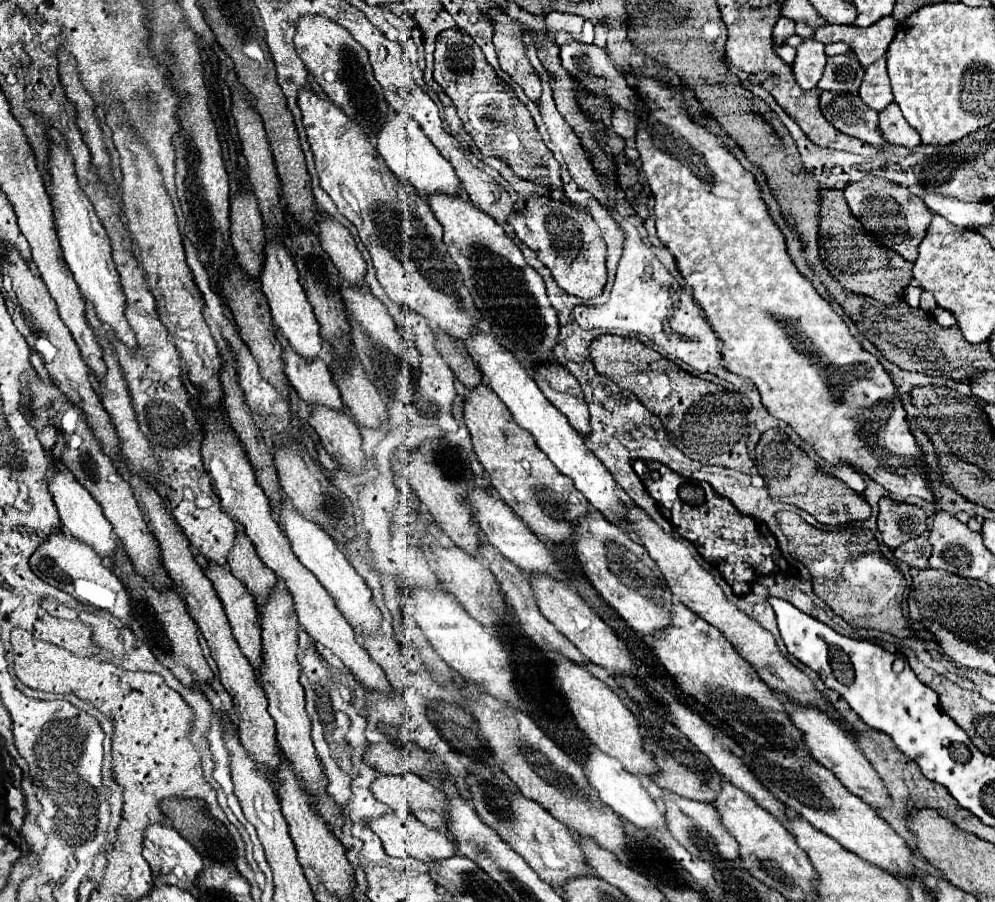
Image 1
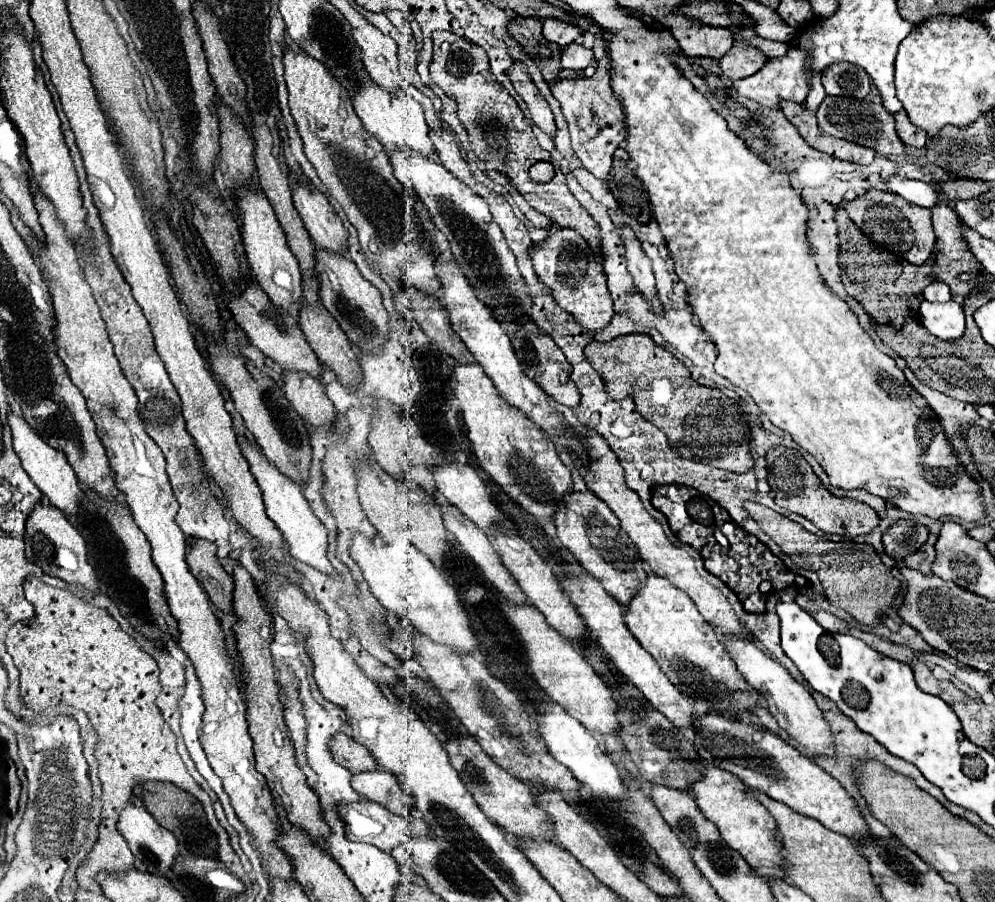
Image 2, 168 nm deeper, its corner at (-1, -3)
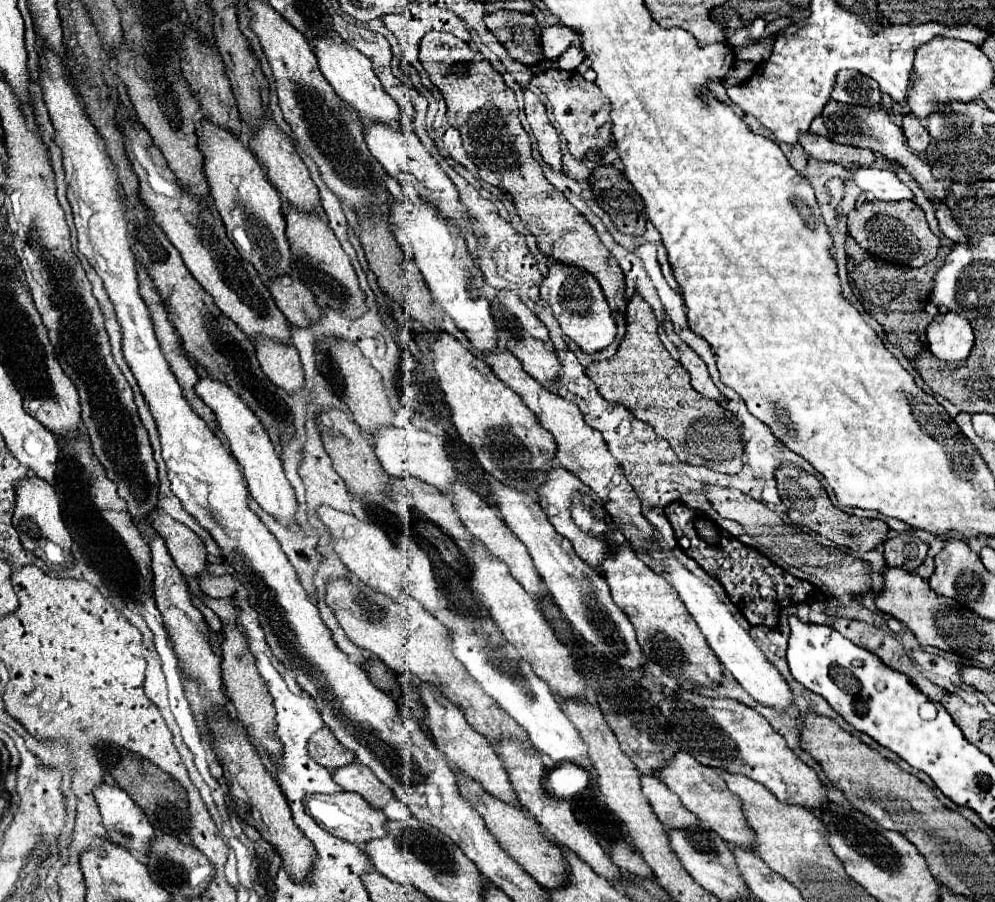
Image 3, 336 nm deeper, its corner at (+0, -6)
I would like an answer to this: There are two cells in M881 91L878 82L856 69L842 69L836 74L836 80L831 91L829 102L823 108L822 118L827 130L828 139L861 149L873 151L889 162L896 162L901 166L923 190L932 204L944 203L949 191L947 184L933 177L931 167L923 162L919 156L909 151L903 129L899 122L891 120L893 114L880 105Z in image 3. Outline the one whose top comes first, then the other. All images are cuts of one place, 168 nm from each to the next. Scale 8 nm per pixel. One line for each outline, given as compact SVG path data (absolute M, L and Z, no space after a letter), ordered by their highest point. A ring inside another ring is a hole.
M842 69L836 74L830 99L843 104L872 107L880 105L881 95L876 80L856 69Z
M829 99L827 105L823 108L820 118L822 118L827 130L828 139L844 144L854 146L861 149L873 151L877 155L881 155L889 162L896 162L901 166L913 180L923 190L925 196L929 198L932 204L944 203L945 197L949 191L947 184L933 177L931 167L923 162L919 156L909 151L906 144L906 138L903 135L903 129L900 128L899 122L891 120L893 114L881 105L872 107L843 104L833 99Z

